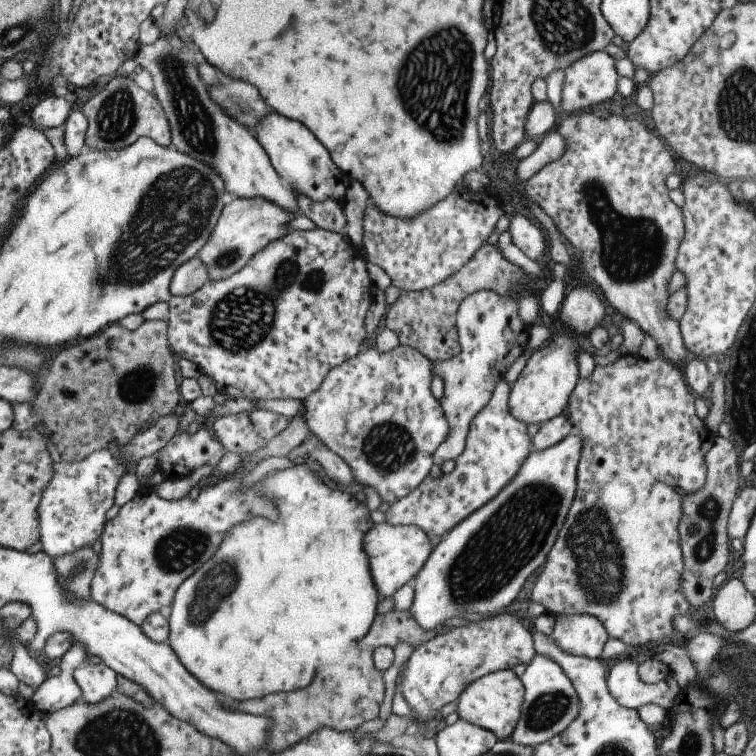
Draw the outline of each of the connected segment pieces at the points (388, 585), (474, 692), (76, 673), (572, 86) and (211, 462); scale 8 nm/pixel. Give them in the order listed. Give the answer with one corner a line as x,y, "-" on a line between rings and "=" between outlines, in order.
385,523
371,524
363,534
363,550
369,558
369,574
377,594
389,598
401,586
413,579
428,560
432,546
427,534
417,526
390,525
=
512,670
495,671
467,684
457,696
456,713
459,719
491,732
496,740
510,738
523,702
523,685
=
98,662
81,664
73,671
72,677
81,690
82,699
86,703
97,704
116,689
117,675
107,665
=
599,50
581,56
579,60
571,62
567,68
564,68
564,79
560,91
561,112
566,114
582,112
613,98
618,76
614,69
614,61
604,50
=
204,427
195,434
181,432
157,452
156,466
164,478
179,479
191,474
195,468
209,466
214,470
225,448

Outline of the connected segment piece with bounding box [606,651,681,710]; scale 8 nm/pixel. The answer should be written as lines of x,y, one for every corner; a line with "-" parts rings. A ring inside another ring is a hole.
627,651
619,662
607,672
606,686
615,702
621,706
637,710
644,704
657,704
667,710
675,702
681,690
672,676
647,685
638,678
634,653

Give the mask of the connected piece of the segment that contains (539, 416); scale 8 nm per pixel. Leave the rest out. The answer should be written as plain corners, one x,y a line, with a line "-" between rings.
562,327
546,343
539,346
539,350
532,352
524,367
514,382
509,383
507,408
509,414
529,424
541,424
547,420
565,413
565,408
577,382
577,346
572,333

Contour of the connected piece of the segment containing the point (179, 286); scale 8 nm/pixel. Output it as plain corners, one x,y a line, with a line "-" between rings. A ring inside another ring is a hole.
195,255
173,272
169,290
172,292
172,296
185,296
199,290
203,284
207,284
207,281
209,278
207,278
205,266

